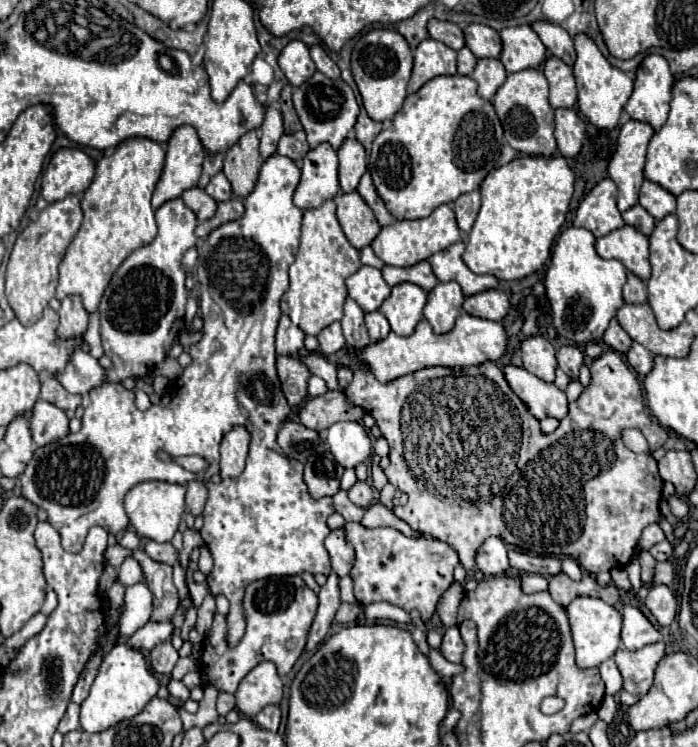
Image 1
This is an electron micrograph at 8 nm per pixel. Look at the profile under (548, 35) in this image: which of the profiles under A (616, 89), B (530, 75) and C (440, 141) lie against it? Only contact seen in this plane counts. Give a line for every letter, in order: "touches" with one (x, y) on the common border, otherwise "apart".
A: touches (574, 51)
B: apart
C: apart

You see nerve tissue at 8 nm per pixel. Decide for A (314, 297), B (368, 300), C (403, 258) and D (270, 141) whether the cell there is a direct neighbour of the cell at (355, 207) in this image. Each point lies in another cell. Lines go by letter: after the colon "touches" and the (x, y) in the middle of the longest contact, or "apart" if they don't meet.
A: touches (341, 227)
B: apart
C: touches (375, 236)
D: apart

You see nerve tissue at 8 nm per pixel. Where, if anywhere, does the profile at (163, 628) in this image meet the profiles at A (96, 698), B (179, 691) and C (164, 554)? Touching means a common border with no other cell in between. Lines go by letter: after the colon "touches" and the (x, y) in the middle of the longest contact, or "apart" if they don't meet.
A: touches (135, 647)
B: apart
C: apart

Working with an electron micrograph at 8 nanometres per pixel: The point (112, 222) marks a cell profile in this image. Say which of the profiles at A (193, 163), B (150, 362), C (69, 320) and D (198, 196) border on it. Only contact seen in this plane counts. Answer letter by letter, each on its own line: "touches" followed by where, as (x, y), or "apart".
A: touches (158, 177)
B: touches (126, 257)
C: touches (81, 300)
D: apart

